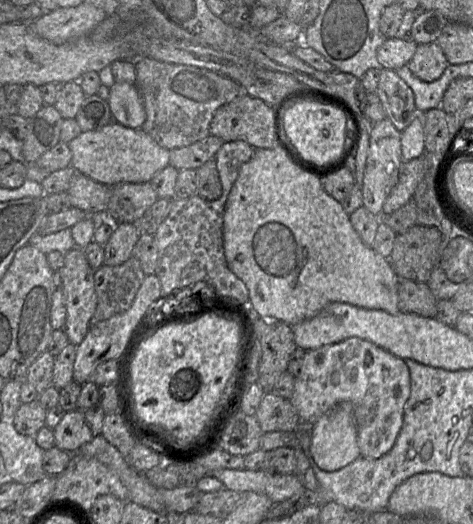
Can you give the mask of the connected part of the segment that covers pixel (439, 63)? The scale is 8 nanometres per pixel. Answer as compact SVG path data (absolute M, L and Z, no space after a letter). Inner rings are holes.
M431 42L418 44L407 66L420 80L433 82L441 77L448 66L448 61L439 45Z

